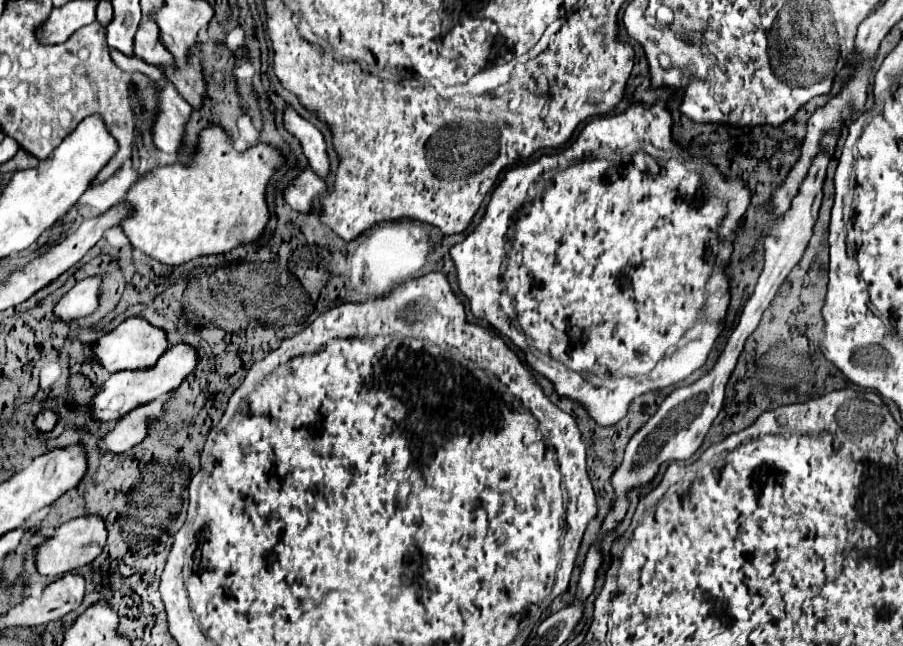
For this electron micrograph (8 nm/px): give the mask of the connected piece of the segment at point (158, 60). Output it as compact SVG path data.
M154 20L140 22L134 39L134 57L158 68L176 68L174 56L164 48L164 44L160 44L160 28Z

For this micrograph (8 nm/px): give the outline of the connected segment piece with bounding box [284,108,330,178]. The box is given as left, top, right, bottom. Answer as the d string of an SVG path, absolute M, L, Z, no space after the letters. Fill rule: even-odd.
M286 108L286 112L284 112L284 126L300 138L302 150L304 150L306 158L310 160L312 170L320 178L326 178L330 174L330 156L328 156L326 140L322 136L322 132L316 126L312 126L308 120L304 120L292 108Z

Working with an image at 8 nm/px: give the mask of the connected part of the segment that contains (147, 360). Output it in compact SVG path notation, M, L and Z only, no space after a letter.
M132 316L124 320L118 328L114 328L110 334L102 336L94 344L94 356L96 360L110 372L120 372L120 370L148 370L156 364L156 360L168 350L168 338L162 328L152 326L148 320L140 316Z

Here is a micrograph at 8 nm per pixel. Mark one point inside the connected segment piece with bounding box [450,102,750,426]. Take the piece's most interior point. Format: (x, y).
(607, 269)

